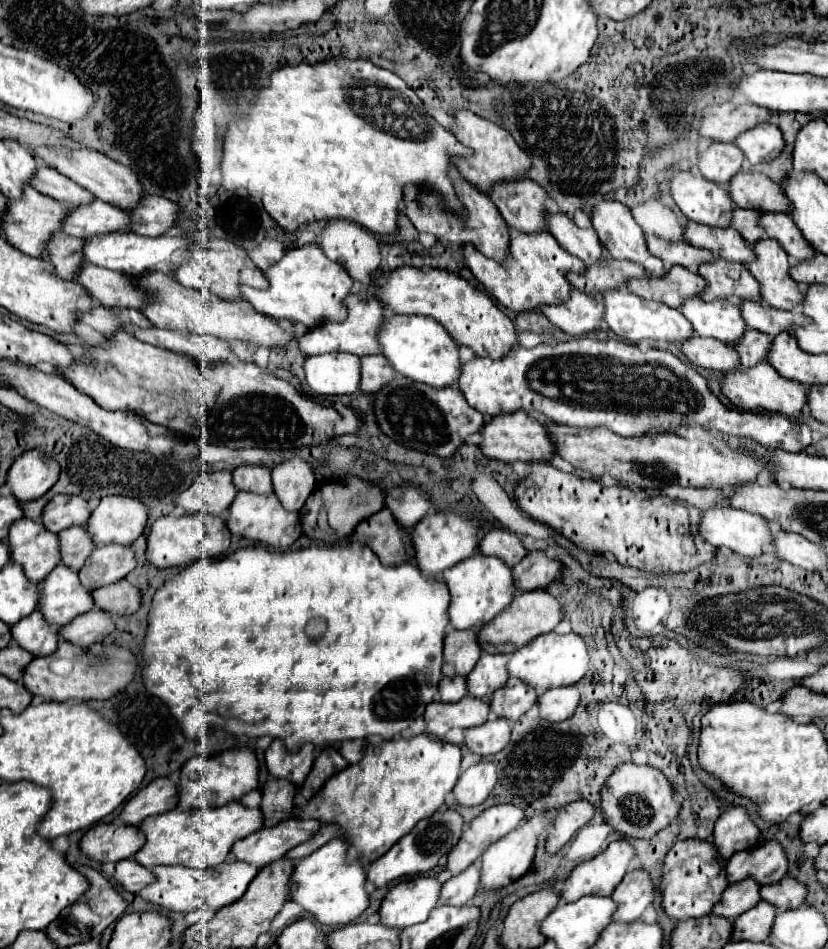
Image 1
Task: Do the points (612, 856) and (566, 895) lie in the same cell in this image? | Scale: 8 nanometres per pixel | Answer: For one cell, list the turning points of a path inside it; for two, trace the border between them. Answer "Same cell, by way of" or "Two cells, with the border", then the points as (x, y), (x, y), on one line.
Same cell, by way of (610, 873), (580, 878)

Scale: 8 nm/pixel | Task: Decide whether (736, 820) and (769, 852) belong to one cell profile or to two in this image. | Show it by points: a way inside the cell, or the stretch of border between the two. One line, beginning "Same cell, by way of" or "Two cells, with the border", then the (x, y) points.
Two cells, with the border (726, 862), (735, 853), (746, 851), (747, 849), (753, 849), (753, 847), (756, 847), (758, 844), (760, 844), (762, 840)

